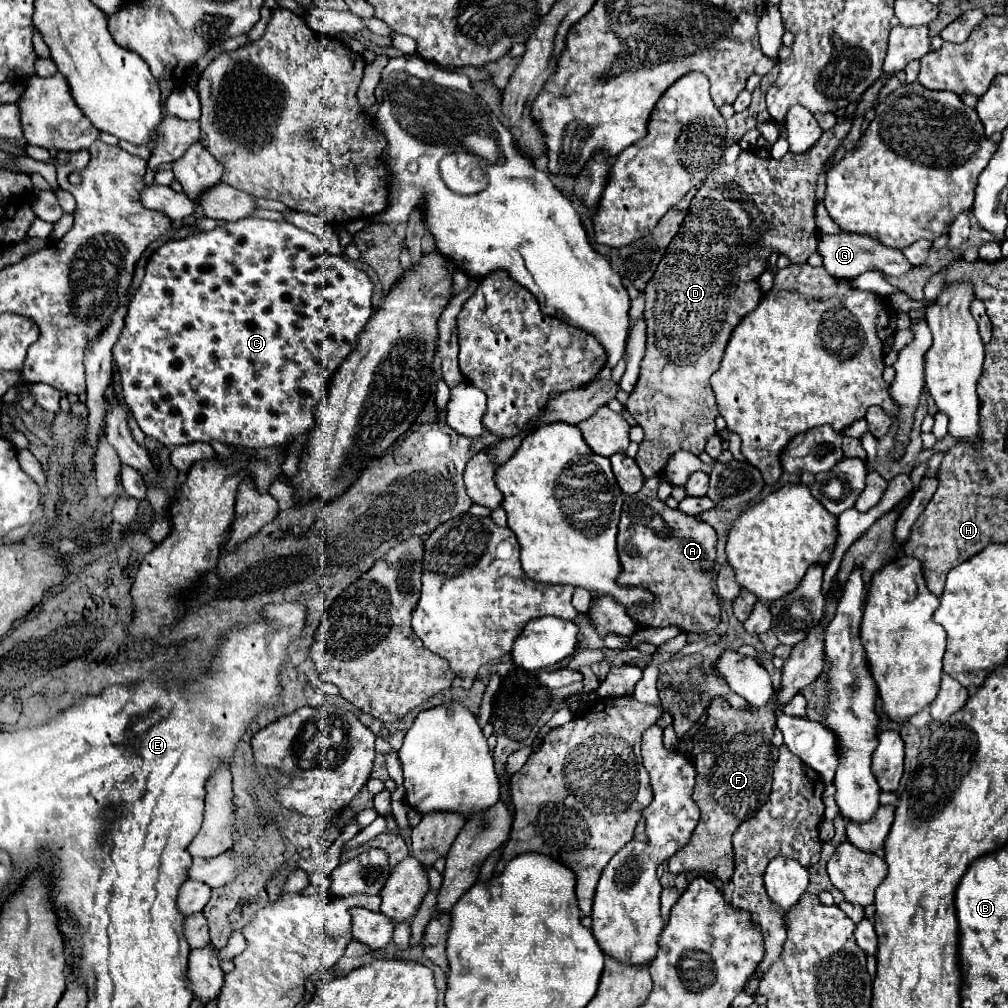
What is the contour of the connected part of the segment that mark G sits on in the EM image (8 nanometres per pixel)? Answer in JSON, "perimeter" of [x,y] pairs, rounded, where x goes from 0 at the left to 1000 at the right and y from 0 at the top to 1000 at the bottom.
{"perimeter":[[[831,231],[831,233],[813,233],[812,239],[812,251],[815,253],[817,267],[825,271],[827,275],[841,275],[847,277],[855,273],[857,269],[873,267],[879,273],[895,273],[903,269],[907,263],[895,253],[891,247],[881,247],[873,243],[871,239],[865,239],[865,235],[853,235],[851,231]]]}

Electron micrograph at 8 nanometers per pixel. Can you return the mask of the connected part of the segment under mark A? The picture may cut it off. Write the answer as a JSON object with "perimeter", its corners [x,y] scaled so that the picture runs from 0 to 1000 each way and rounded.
{"perimeter":[[[625,493],[619,499],[619,509],[613,519],[613,551],[617,557],[617,570],[613,576],[619,580],[637,580],[651,590],[651,598],[647,602],[627,604],[625,612],[637,622],[661,622],[671,618],[683,628],[700,628],[710,624],[710,620],[714,618],[714,598],[710,586],[706,584],[710,539],[712,531],[706,521],[694,517],[692,513],[685,513],[673,505],[665,505],[655,495]]]}

